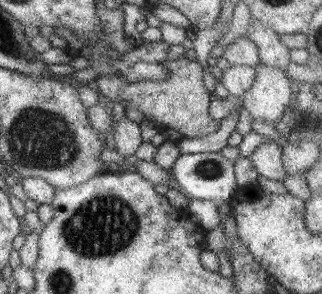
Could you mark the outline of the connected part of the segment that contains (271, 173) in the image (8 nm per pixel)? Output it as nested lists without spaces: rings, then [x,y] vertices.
[[[275,140],[258,145],[248,158],[256,173],[270,180],[282,181],[287,176],[281,162],[281,144]]]

